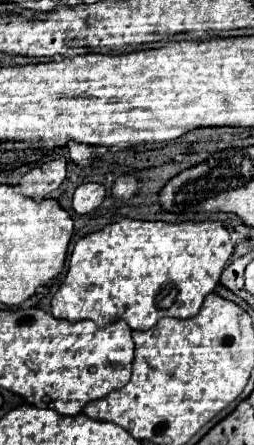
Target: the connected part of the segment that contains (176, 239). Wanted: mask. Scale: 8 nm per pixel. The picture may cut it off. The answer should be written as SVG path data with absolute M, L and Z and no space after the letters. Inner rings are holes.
M125 217L77 241L67 277L51 299L51 313L57 319L91 319L99 325L123 319L141 331L161 317L195 317L231 255L231 233L219 221L163 223Z

